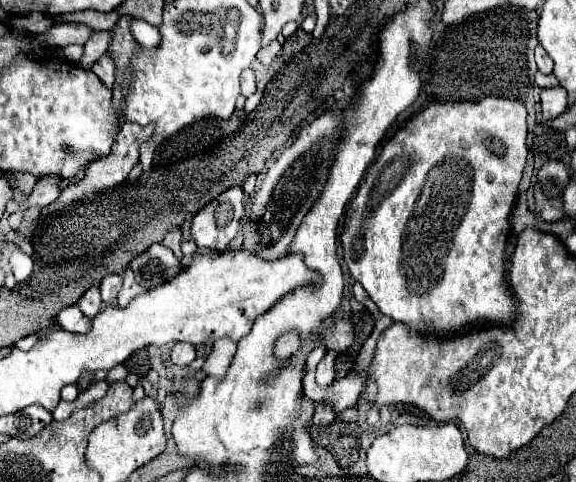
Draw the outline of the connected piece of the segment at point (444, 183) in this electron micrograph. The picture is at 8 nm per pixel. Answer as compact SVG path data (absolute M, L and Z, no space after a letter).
M485 97L481 101L459 101L459 103L431 103L419 115L415 115L403 129L399 129L383 147L377 159L367 169L361 185L357 187L355 197L345 211L341 243L343 243L343 259L353 275L359 281L369 297L375 301L381 313L389 315L393 321L409 323L415 331L437 333L459 333L467 327L477 327L479 323L507 323L517 311L517 303L511 297L505 281L505 259L503 253L511 233L511 207L517 197L517 187L521 181L521 173L527 161L527 109L521 101L503 99L503 97Z

